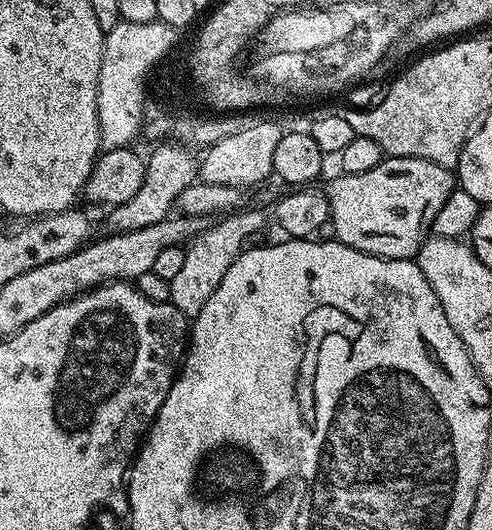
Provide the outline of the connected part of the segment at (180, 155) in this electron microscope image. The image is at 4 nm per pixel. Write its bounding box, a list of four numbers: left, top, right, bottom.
[107,142,198,233]

